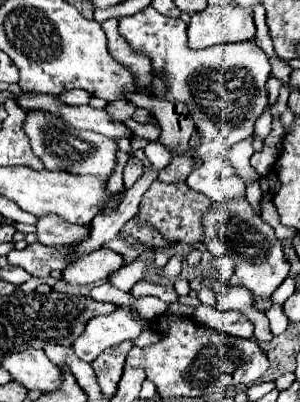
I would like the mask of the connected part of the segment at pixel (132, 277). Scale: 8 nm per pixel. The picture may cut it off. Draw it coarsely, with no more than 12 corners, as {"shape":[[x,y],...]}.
{"shape":[[139,259],[111,274],[111,282],[128,292],[140,281],[148,263]]}

